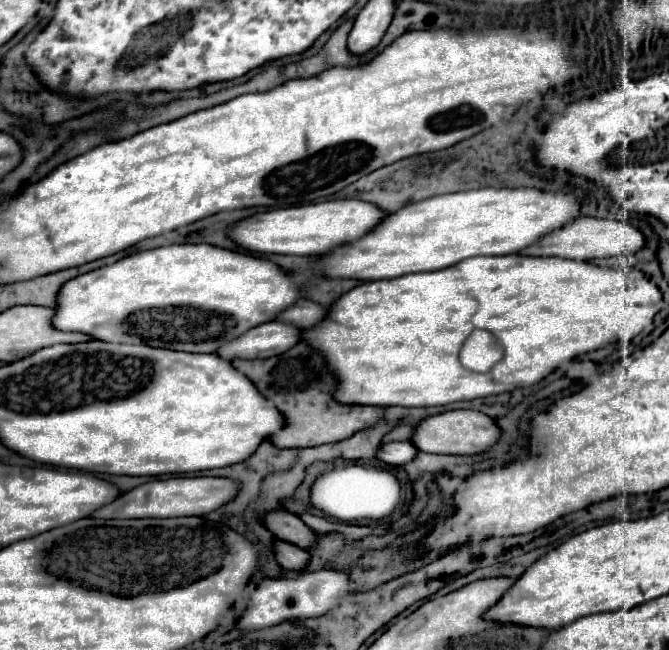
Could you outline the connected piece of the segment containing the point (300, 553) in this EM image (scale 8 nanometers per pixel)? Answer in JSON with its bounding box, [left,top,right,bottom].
[274,540,308,570]

